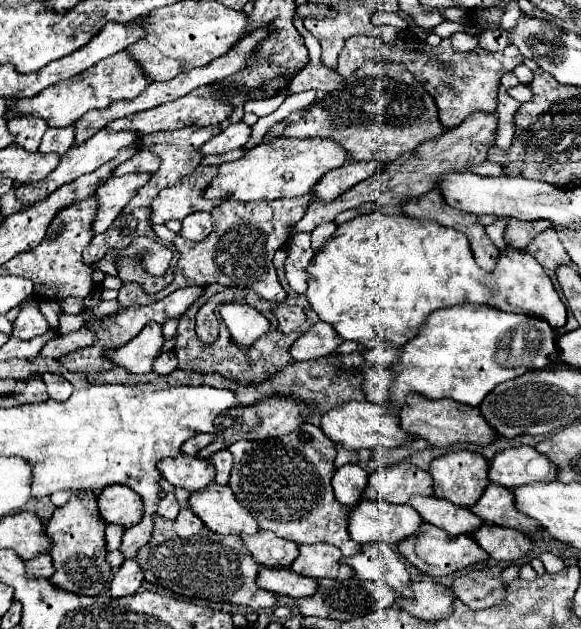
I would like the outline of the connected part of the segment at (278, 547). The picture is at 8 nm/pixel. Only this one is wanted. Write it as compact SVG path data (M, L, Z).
M257 531L253 535L241 535L247 551L263 567L289 567L297 559L297 543L273 535L273 531Z

